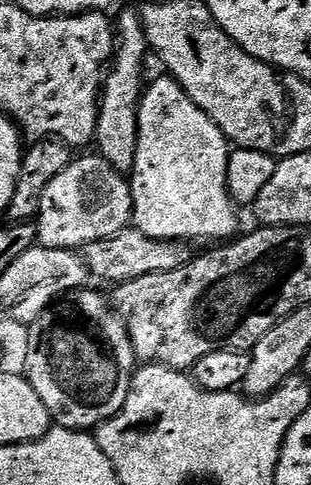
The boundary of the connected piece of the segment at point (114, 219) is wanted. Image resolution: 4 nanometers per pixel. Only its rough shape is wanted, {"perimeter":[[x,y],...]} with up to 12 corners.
{"perimeter":[[77,157],[42,192],[39,245],[79,251],[129,229],[132,184]]}

